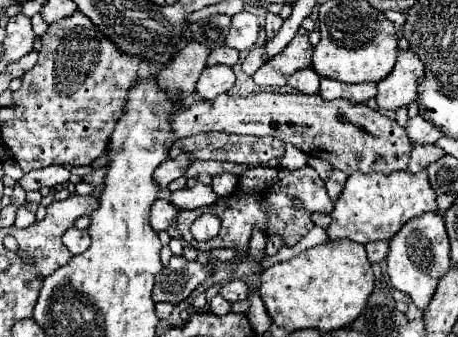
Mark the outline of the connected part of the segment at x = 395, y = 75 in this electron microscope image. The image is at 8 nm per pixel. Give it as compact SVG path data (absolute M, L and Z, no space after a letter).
M400 51L394 71L378 83L378 107L382 109L398 109L416 99L418 83L422 81L424 65L422 61L410 51Z

